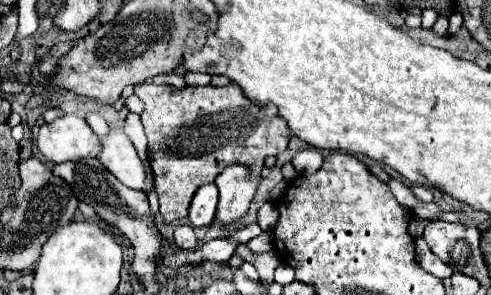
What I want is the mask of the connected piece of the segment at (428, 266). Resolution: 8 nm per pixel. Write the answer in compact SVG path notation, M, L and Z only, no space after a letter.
M416 238L416 260L420 262L420 266L424 266L424 270L428 270L430 274L438 276L438 278L448 278L452 276L450 266L446 266L424 242L424 238Z

